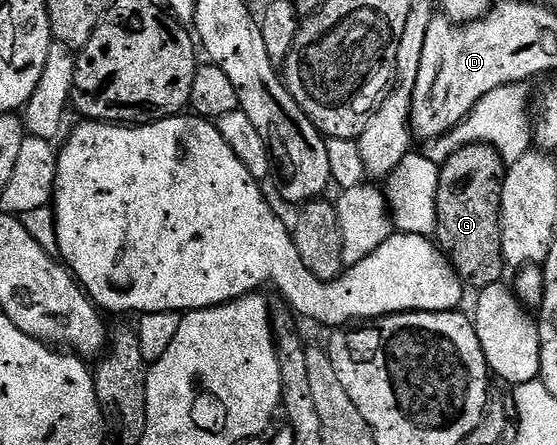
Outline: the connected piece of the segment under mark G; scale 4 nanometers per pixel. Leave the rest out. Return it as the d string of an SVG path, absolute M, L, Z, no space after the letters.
M465 145L460 151L456 151L446 161L441 162L441 169L439 171L439 191L436 195L436 211L438 212L438 223L436 232L436 241L444 250L447 257L449 257L454 269L457 271L459 277L467 286L470 285L474 291L481 291L487 289L489 285L497 285L503 280L502 272L508 269L504 255L502 254L502 236L500 235L500 203L502 202L502 181L506 177L506 170L508 168L502 156L498 154L491 145Z

